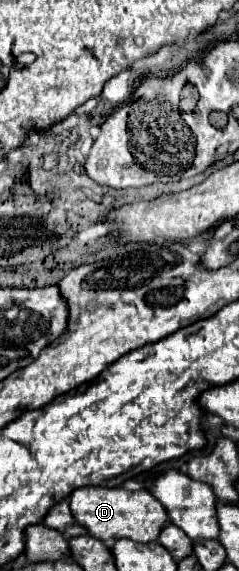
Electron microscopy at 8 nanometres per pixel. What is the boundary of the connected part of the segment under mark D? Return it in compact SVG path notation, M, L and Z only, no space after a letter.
M86 486L78 488L70 496L70 508L78 524L88 528L92 536L104 542L130 538L134 542L154 542L158 540L164 526L170 524L166 508L156 500L148 490L132 492L122 486L106 488L106 486Z

